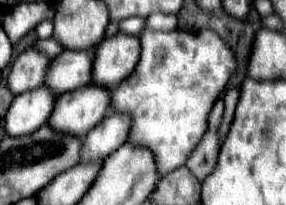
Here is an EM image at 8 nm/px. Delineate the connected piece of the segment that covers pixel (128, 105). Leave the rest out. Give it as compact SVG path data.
M145 30L141 36L141 60L135 66L133 74L125 78L119 88L113 92L111 108L115 112L127 112L133 118L133 126L129 132L129 140L141 146L147 146L155 154L155 162L161 174L173 172L179 166L185 166L189 154L199 144L201 136L207 130L207 118L213 104L223 96L229 78L237 70L235 54L231 48L221 40L215 30L173 30L173 32L159 32L159 30Z

